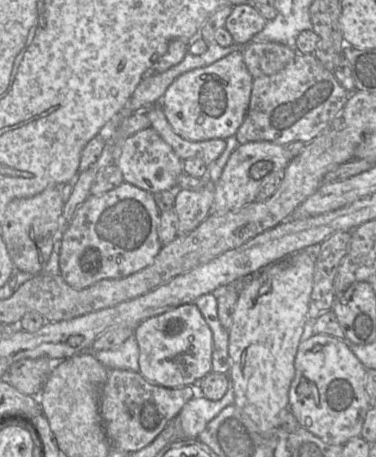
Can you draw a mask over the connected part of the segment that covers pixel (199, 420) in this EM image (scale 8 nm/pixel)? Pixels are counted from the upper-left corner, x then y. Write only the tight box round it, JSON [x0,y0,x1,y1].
[178,382,235,438]

